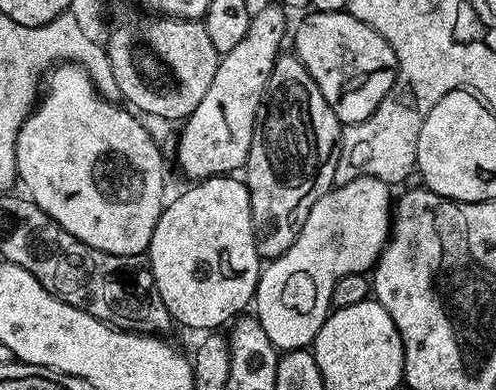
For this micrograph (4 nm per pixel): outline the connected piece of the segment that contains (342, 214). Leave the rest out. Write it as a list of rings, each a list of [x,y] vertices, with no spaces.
[[[359,177],[330,187],[326,195],[311,205],[311,213],[303,221],[295,245],[262,266],[258,292],[285,291],[285,296],[260,296],[259,318],[278,352],[308,348],[331,314],[331,289],[335,289],[335,281],[344,275],[368,272],[381,256],[389,241],[395,206],[394,200],[389,200],[389,191],[390,184],[375,177]]]

